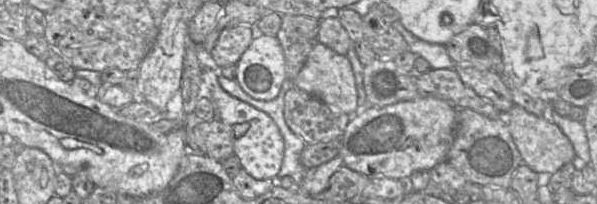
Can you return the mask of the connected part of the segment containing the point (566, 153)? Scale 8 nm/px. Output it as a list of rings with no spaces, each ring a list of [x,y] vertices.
[[[514,105],[504,117],[523,163],[542,177],[561,170],[565,164],[575,160],[576,154],[571,141],[554,122],[529,113],[518,105]]]

